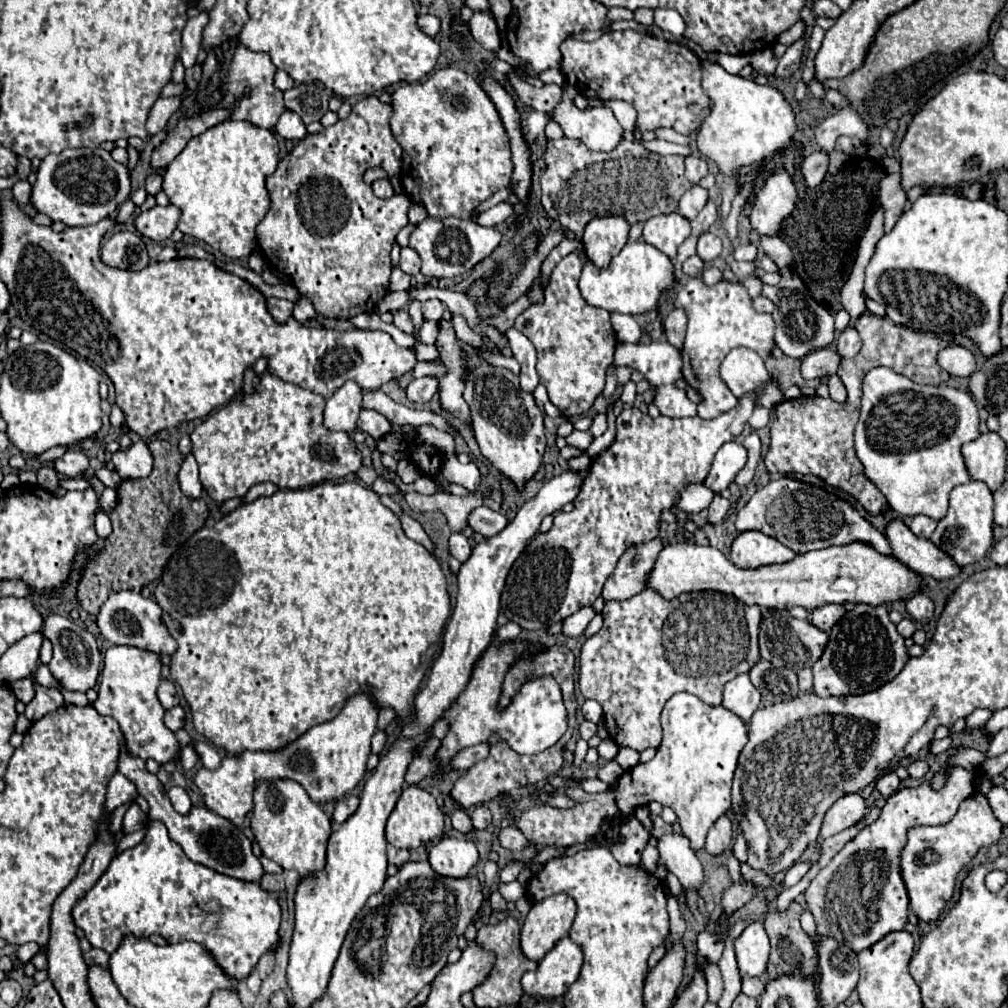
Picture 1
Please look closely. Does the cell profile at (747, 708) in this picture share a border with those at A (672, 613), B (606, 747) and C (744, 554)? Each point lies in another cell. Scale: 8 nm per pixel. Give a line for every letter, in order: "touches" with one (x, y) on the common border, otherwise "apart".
A: touches (729, 681)
B: apart
C: apart

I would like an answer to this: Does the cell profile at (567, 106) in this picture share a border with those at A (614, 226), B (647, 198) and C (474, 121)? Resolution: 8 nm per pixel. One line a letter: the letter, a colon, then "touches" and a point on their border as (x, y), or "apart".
A: apart
B: touches (589, 147)
C: apart

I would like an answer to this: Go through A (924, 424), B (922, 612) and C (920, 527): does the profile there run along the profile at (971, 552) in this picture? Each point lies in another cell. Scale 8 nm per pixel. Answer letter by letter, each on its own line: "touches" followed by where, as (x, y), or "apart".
A: touches (949, 498)
B: apart
C: touches (933, 531)

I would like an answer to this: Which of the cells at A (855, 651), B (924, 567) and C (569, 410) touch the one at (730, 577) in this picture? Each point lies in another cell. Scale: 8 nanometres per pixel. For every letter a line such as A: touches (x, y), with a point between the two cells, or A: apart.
A: touches (872, 605)
B: touches (906, 565)
C: apart

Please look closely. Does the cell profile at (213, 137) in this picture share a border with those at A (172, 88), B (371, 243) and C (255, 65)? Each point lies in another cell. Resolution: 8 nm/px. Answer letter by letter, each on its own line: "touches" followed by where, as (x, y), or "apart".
A: apart
B: touches (269, 204)
C: touches (250, 123)

